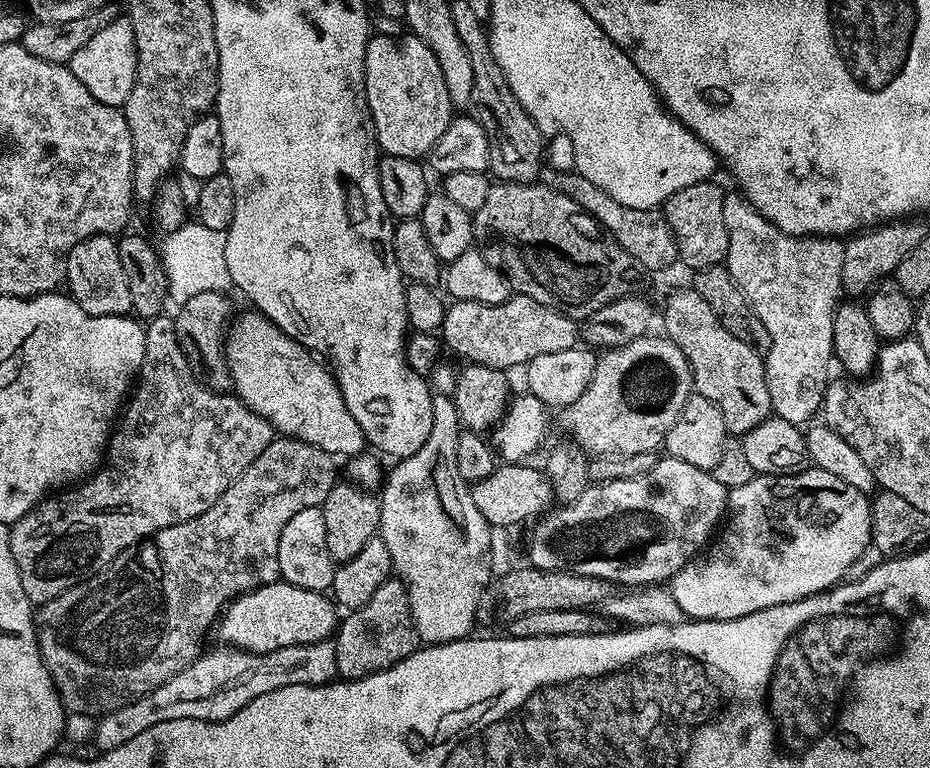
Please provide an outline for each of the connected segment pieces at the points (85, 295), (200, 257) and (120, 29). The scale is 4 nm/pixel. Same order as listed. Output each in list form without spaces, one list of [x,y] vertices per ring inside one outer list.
[[[91,236],[79,240],[68,255],[66,288],[72,299],[95,316],[127,316],[132,312],[130,286],[126,282],[126,270],[122,270],[122,258],[118,258],[118,243],[112,236]]]
[[[185,222],[181,228],[167,233],[158,244],[164,273],[168,275],[168,291],[174,294],[177,305],[182,305],[194,294],[227,293],[233,287],[230,270],[226,270],[226,235],[198,222]]]
[[[127,18],[110,22],[110,26],[98,30],[98,34],[94,34],[94,38],[90,38],[90,42],[86,42],[86,46],[82,46],[82,50],[68,60],[66,67],[74,74],[74,78],[78,78],[78,82],[82,82],[82,86],[86,86],[86,90],[90,90],[90,94],[94,94],[94,98],[98,98],[98,102],[123,109],[136,81],[134,26]]]

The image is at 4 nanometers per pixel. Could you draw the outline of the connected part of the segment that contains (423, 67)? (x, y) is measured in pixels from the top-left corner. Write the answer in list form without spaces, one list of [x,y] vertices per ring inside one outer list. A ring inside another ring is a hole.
[[[373,35],[369,39],[364,59],[364,81],[379,151],[390,156],[415,160],[427,157],[438,138],[442,138],[442,130],[446,130],[446,126],[450,126],[452,121],[454,105],[450,98],[450,90],[446,90],[446,78],[442,78],[438,58],[434,58],[430,46],[426,46],[426,42],[422,42],[417,36],[403,35]]]

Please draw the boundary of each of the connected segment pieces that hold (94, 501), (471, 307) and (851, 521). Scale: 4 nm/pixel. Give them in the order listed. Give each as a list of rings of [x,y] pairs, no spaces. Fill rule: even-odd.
[[[171,315],[151,317],[144,333],[144,361],[134,391],[109,439],[106,463],[79,486],[41,500],[11,525],[8,533],[10,550],[22,578],[22,590],[26,590],[26,598],[34,606],[45,604],[47,600],[62,595],[67,588],[96,575],[113,560],[132,550],[139,540],[155,537],[166,526],[198,518],[198,514],[210,510],[242,470],[246,470],[246,466],[250,466],[250,462],[254,462],[254,458],[258,458],[258,454],[273,442],[271,422],[244,404],[239,396],[213,392],[207,383],[192,373],[189,353],[180,344],[176,321]]]
[[[519,294],[509,295],[506,302],[501,304],[483,304],[482,302],[466,302],[465,300],[452,300],[451,303],[445,307],[444,310],[444,326],[442,329],[442,344],[445,349],[448,348],[456,356],[461,356],[461,361],[470,364],[481,364],[482,366],[494,366],[495,368],[503,368],[505,370],[513,370],[519,366],[527,366],[534,358],[538,358],[538,354],[554,354],[557,350],[570,350],[577,347],[578,340],[576,340],[576,323],[577,321],[571,316],[564,315],[563,312],[556,311],[555,308],[548,304],[538,302],[529,296],[521,296]]]
[[[808,466],[791,474],[756,474],[750,482],[746,482],[746,486],[731,489],[723,528],[703,551],[693,556],[670,578],[674,602],[678,602],[685,617],[693,620],[733,620],[763,608],[813,596],[815,592],[827,592],[841,583],[843,576],[840,575],[864,551],[869,551],[872,543],[872,506],[869,497],[850,486],[850,482],[842,482],[842,478],[830,474],[830,470]]]

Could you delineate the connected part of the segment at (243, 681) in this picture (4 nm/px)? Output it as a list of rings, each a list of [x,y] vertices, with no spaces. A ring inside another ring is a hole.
[[[331,639],[273,652],[245,652],[231,646],[220,651],[224,652],[201,654],[186,670],[168,680],[168,713],[172,717],[225,720],[254,702],[258,694],[270,694],[270,690],[291,684],[327,684],[338,676],[336,646]]]

